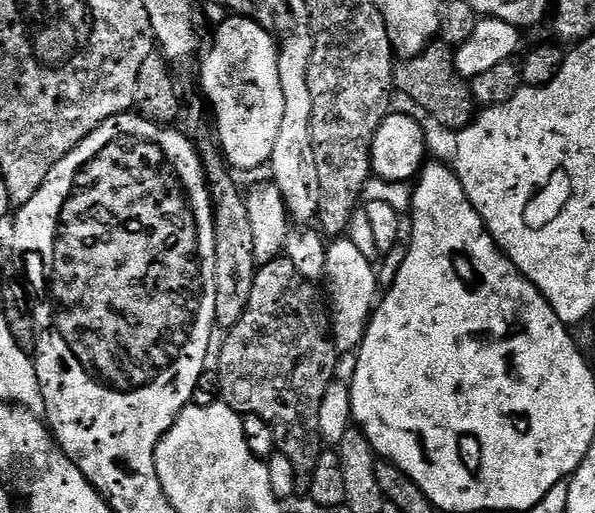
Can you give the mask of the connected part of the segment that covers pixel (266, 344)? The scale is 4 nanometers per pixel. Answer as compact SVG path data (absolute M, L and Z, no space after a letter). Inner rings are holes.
M284 255L265 262L259 268L252 283L252 295L248 307L236 323L225 334L226 342L218 353L218 392L221 400L240 415L260 415L272 427L277 452L292 463L294 492L309 494L312 487L312 471L316 471L316 459L324 452L320 433L320 403L338 369L340 354L334 346L331 333L330 314L323 298L318 298L315 286Z

